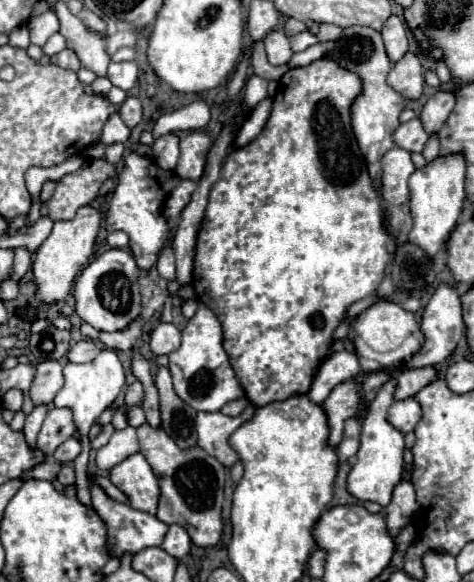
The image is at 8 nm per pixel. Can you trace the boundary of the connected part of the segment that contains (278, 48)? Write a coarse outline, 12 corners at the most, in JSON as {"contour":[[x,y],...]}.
{"contour":[[283,31],[265,37],[271,65],[291,61],[291,43]]}

